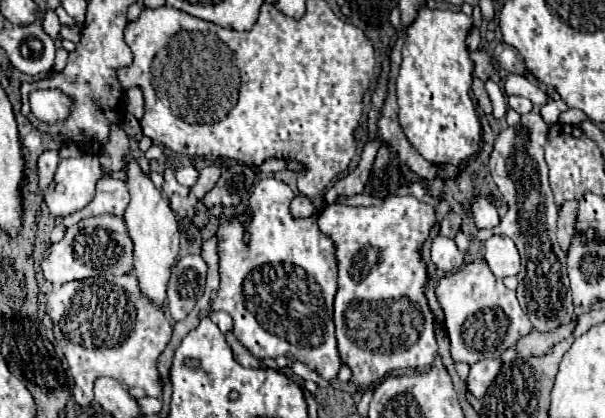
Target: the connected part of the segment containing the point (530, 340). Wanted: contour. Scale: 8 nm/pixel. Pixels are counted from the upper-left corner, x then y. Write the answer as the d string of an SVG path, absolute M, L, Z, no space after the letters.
M569 322L565 326L559 326L557 330L545 334L545 332L539 332L539 330L531 330L527 336L523 336L517 344L515 344L515 350L519 352L521 358L529 358L529 356L543 356L547 354L557 342L565 340L575 328L575 322Z

